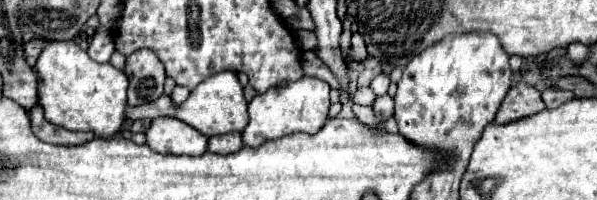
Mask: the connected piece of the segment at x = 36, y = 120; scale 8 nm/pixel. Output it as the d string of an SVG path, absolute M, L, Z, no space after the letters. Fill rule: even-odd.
M34 105L30 109L30 125L34 135L38 135L38 139L46 141L46 143L54 143L54 145L82 145L94 139L92 131L68 131L64 127L56 127L52 123L46 123L46 119L42 117L42 107Z

